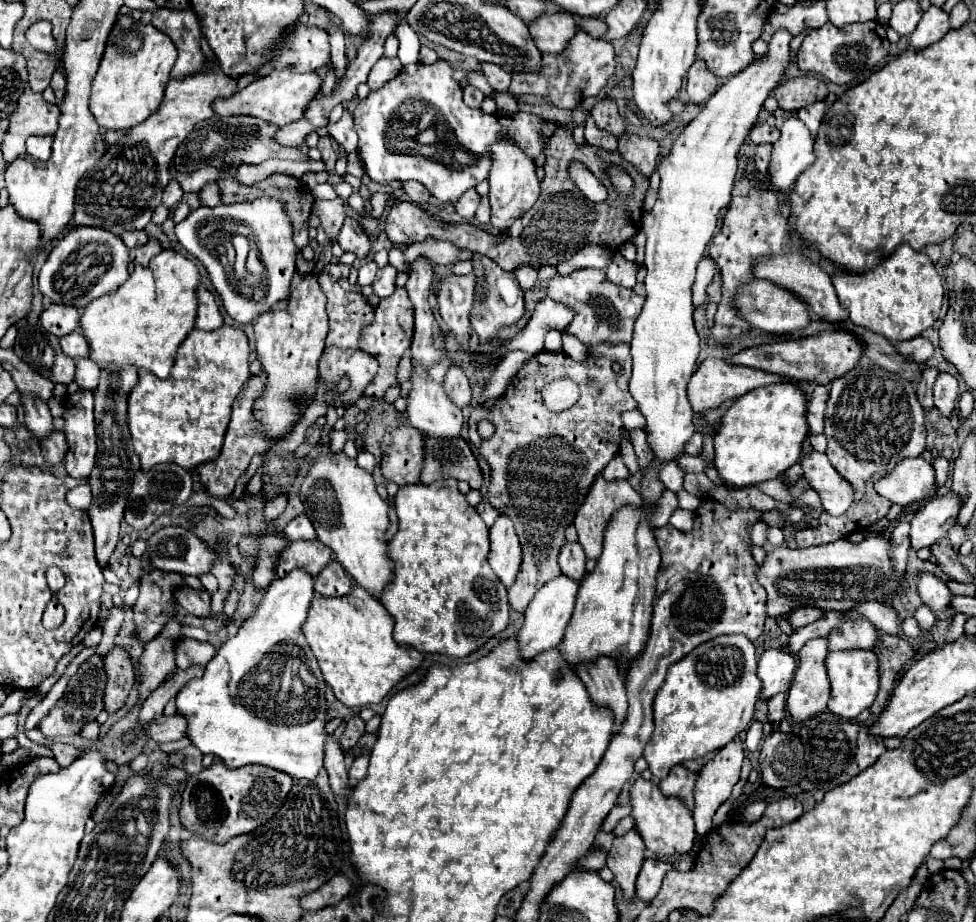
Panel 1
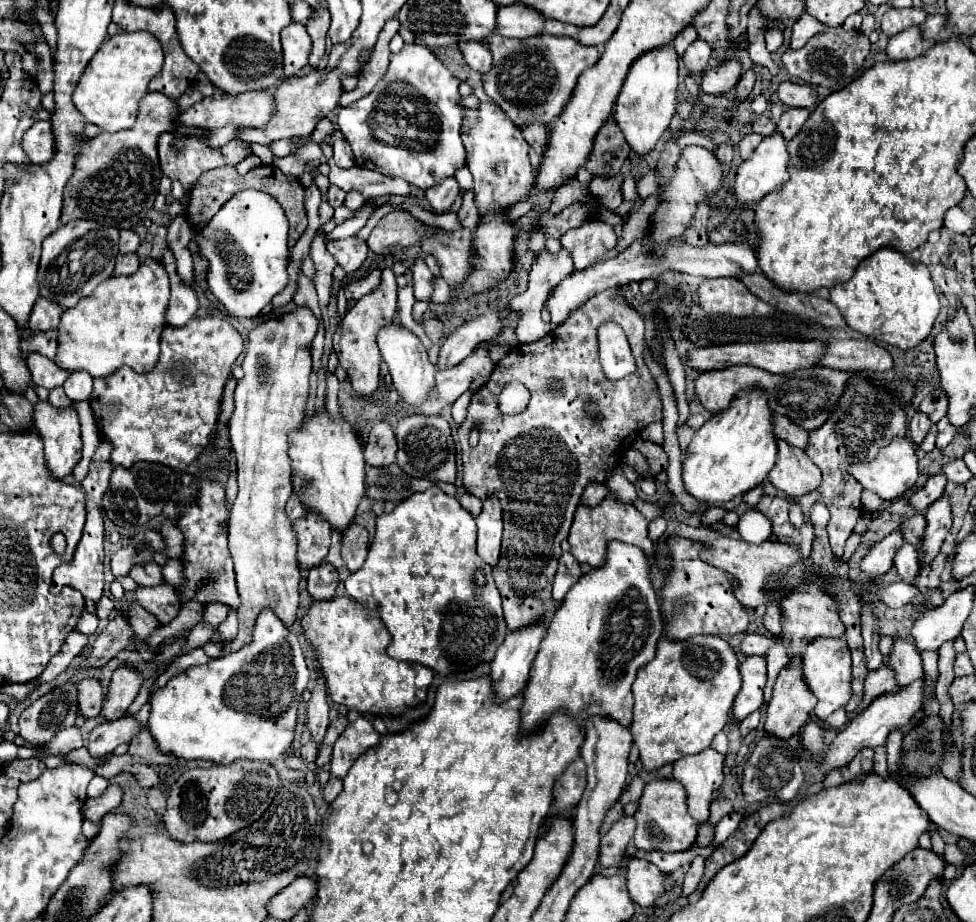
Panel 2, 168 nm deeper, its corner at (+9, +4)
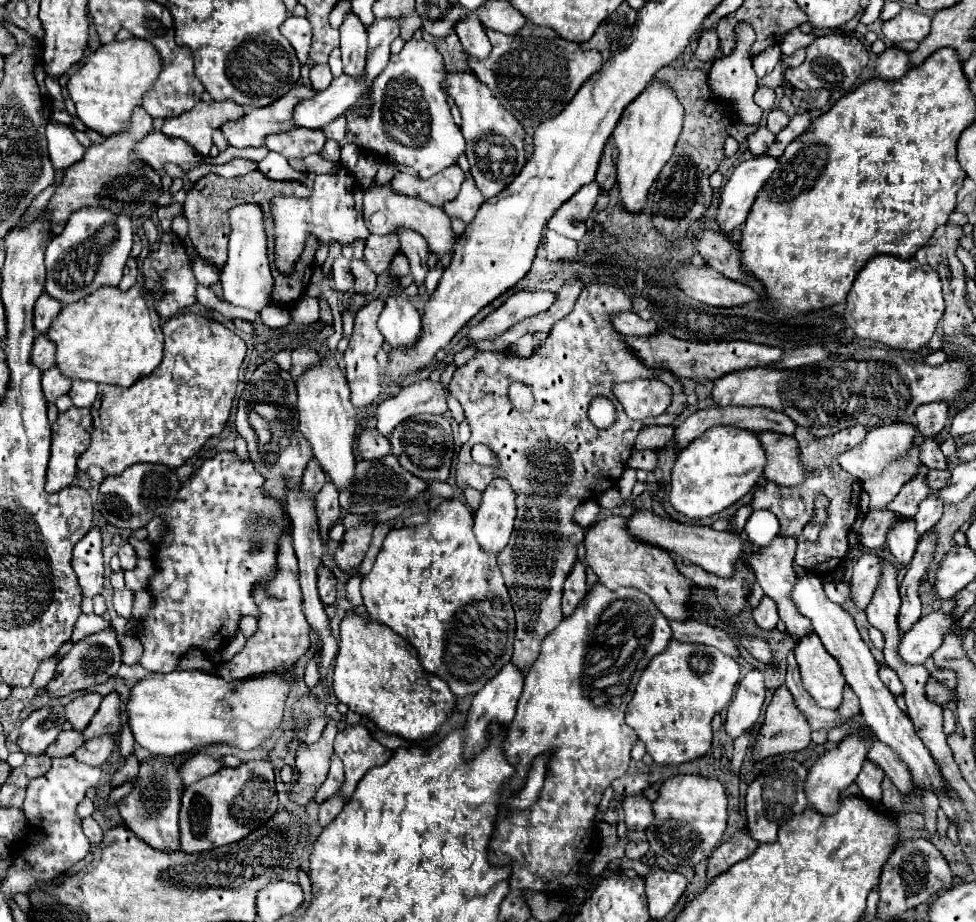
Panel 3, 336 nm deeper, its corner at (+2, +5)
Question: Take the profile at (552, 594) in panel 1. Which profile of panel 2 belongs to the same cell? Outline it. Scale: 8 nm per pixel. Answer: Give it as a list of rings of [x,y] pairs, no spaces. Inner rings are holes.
[[[539,618],[529,626],[507,632],[505,642],[499,646],[499,650],[497,650],[497,654],[495,654],[493,662],[491,662],[491,672],[489,672],[491,680],[495,682],[495,690],[497,690],[499,700],[511,698],[515,692],[519,692],[525,686],[525,682],[529,678],[531,664],[533,664],[535,654],[539,650],[539,644],[541,644],[543,636],[547,634],[547,626],[549,626],[549,618]]]

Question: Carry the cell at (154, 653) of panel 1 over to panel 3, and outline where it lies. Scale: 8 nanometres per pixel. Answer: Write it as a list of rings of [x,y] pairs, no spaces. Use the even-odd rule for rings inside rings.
[[[110,693],[108,697],[104,697],[98,713],[92,717],[90,725],[82,731],[82,739],[88,741],[100,735],[114,735],[120,725],[120,705],[122,701],[118,699],[116,693]]]

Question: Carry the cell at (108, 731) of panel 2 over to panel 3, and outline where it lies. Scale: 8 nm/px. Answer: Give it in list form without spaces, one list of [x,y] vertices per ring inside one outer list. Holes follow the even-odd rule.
[[[106,735],[106,737],[96,737],[86,741],[80,749],[72,753],[72,757],[90,767],[100,767],[108,759],[112,749],[114,749],[114,735]]]

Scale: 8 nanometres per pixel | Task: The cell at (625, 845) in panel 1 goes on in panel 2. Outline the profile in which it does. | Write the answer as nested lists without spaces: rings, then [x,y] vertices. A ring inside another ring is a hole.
[[[623,816],[619,822],[615,822],[607,832],[607,836],[601,838],[599,862],[603,866],[621,866],[627,844],[633,838],[633,834],[635,834],[635,820],[631,816]]]

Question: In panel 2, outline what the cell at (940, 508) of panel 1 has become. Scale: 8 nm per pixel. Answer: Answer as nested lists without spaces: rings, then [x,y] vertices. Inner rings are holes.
[[[895,530],[891,534],[887,534],[881,542],[877,542],[869,554],[861,560],[861,570],[869,576],[869,578],[877,578],[885,572],[891,570],[893,566],[893,560],[895,560],[895,554],[899,550],[899,546],[905,544],[905,536],[903,532]]]

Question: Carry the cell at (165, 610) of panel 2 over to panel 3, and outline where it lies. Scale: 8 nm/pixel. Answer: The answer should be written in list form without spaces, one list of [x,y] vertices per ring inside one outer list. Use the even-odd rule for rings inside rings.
[[[146,589],[142,591],[134,591],[134,607],[132,607],[132,617],[134,619],[140,619],[140,615],[148,613],[150,611],[150,605],[152,605],[152,597]]]

